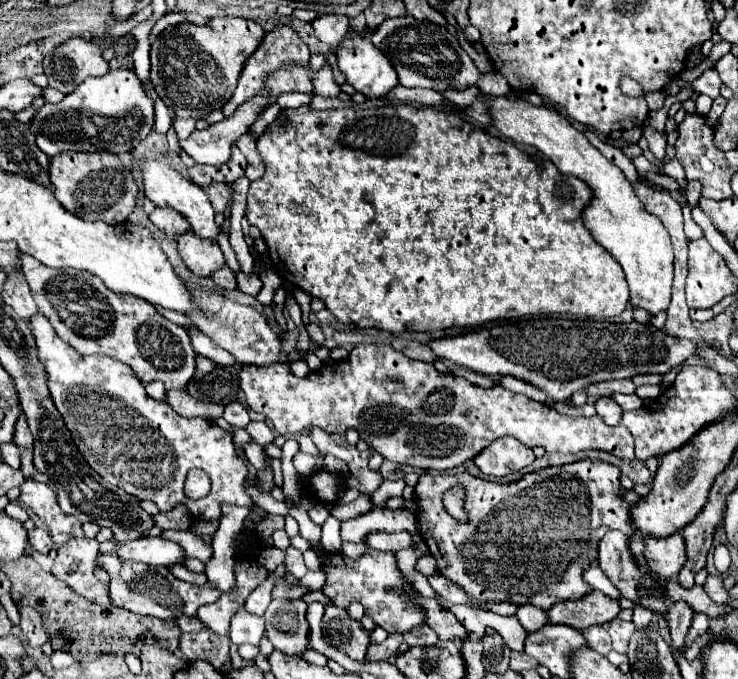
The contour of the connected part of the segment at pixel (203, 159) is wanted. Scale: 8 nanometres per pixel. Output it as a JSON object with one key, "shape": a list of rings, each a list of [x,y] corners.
{"shape":[[[252,97],[238,111],[220,123],[210,125],[206,131],[194,131],[188,139],[180,139],[178,145],[196,161],[204,165],[222,165],[230,159],[230,147],[236,139],[250,129],[260,111],[268,105],[268,97]]]}

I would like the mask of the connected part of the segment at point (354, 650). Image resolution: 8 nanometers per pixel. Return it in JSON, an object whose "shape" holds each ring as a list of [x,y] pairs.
{"shape":[[[328,607],[322,621],[324,639],[336,649],[344,651],[354,661],[364,661],[366,649],[370,645],[370,635],[360,621],[352,619],[342,607]]]}

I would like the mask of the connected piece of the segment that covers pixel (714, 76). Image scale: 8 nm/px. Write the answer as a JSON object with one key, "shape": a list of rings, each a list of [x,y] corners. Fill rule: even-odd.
{"shape":[[[708,69],[708,71],[704,71],[694,83],[684,85],[682,81],[678,81],[678,85],[680,85],[680,87],[694,87],[696,93],[704,93],[704,95],[708,95],[708,97],[714,99],[714,97],[718,97],[718,93],[720,93],[722,79],[718,77],[718,71],[716,71],[716,69]]]}

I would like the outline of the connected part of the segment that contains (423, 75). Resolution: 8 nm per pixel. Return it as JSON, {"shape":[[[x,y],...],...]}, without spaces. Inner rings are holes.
{"shape":[[[412,15],[386,19],[372,33],[370,41],[388,57],[398,73],[398,81],[404,87],[426,87],[444,91],[446,85],[466,89],[468,85],[494,85],[492,75],[480,73],[470,55],[460,47],[452,25],[440,27],[430,21],[418,21]]]}

